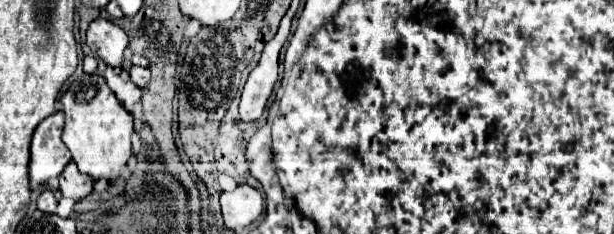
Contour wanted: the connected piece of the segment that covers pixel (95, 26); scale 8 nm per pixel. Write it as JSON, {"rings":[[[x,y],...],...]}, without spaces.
{"rings":[[[95,19],[87,29],[87,45],[111,67],[121,67],[127,43],[125,31],[109,19]]]}

